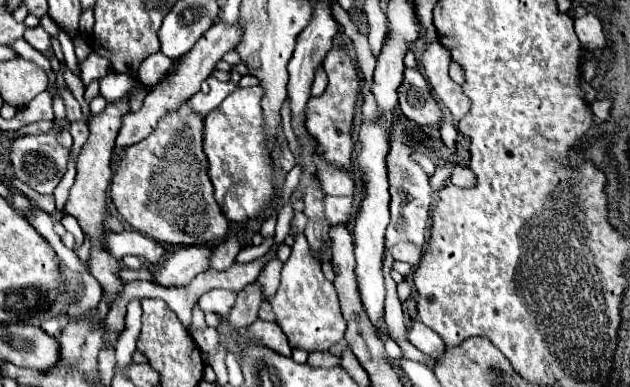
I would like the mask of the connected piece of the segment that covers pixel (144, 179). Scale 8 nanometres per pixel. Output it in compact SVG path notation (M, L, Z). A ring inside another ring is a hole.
M183 104L159 120L156 129L143 141L125 149L115 164L109 196L137 232L163 244L213 244L225 238L229 220L213 198L203 154L203 118Z

